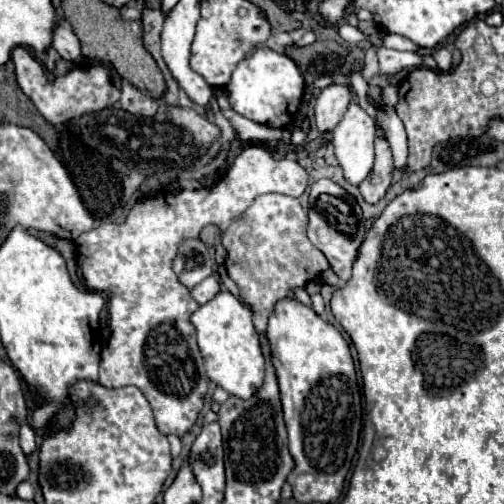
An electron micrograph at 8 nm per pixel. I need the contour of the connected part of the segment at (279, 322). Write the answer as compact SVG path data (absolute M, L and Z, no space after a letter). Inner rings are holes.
M291 297L279 299L275 303L275 309L267 323L267 339L281 391L281 405L289 433L289 453L295 461L295 469L291 471L287 481L295 485L297 475L311 473L315 477L315 483L309 485L307 493L297 493L295 499L299 503L337 503L343 493L345 477L357 451L361 433L361 397L349 345L331 323L323 321L309 305Z

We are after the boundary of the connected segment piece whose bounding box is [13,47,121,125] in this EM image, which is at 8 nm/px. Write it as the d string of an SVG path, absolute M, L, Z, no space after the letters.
M27 47L13 49L13 63L17 73L17 83L23 89L23 93L31 97L39 113L55 125L81 115L101 111L105 107L113 107L121 97L121 91L111 83L111 69L107 65L95 65L89 69L71 69L63 77L47 79L43 65L33 57L33 53Z

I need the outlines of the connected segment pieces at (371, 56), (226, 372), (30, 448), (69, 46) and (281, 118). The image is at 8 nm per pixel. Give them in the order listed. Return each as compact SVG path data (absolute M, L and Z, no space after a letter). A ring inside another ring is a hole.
M373 45L365 51L361 73L363 73L363 79L365 79L367 83L369 83L373 77L379 75L379 67L377 67L377 57L375 57L375 47L373 47Z
M227 289L217 293L209 303L201 305L191 323L197 329L197 343L205 359L205 369L209 379L223 387L229 395L239 399L249 399L263 385L265 377L265 359L259 345L259 335L253 327L251 311L243 307Z
M29 423L21 425L19 443L21 443L21 449L25 451L25 455L29 455L29 453L33 453L37 449L37 445L35 445L35 431L33 431L33 427Z
M55 25L53 29L53 39L51 39L51 47L67 61L81 61L83 63L83 55L79 49L79 39L75 37L75 33L71 31L71 27L67 25Z
M256 48L255 53L245 57L237 65L235 73L231 75L231 81L227 83L227 91L229 103L239 115L261 125L285 127L301 103L305 83L293 59L268 48Z

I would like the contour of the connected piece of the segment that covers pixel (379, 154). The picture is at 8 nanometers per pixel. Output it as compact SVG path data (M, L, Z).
M377 125L377 131L375 131L375 165L373 165L369 177L359 185L359 191L367 203L377 203L385 195L385 191L393 179L393 169L395 167L393 167L393 155L391 155L389 141L385 137L383 127Z

